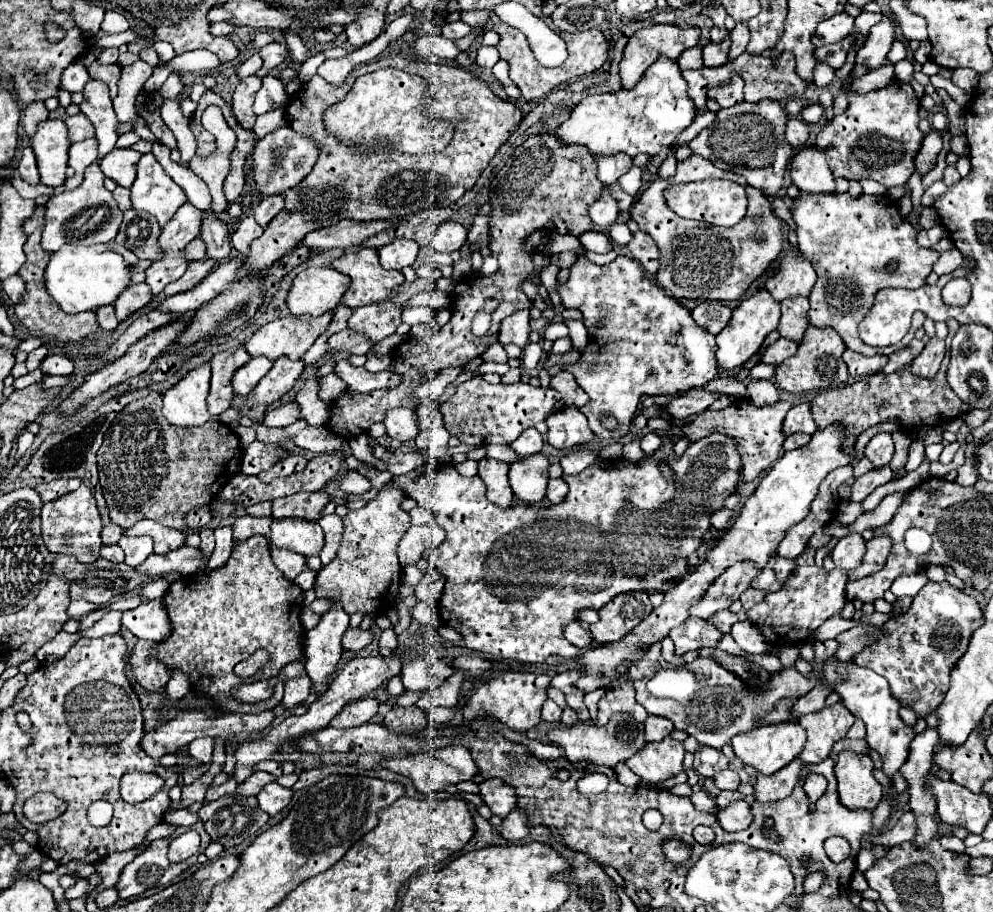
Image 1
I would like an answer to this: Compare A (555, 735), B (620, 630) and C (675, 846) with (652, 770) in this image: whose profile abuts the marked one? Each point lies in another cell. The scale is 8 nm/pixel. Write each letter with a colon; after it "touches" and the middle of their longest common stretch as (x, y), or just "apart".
A: touches (635, 753)
B: apart
C: apart

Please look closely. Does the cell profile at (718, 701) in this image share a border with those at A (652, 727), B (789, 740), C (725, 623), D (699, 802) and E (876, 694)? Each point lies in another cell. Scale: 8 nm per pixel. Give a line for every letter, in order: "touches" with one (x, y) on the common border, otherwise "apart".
A: touches (664, 717)
B: touches (743, 732)
C: apart
D: apart
E: touches (840, 683)

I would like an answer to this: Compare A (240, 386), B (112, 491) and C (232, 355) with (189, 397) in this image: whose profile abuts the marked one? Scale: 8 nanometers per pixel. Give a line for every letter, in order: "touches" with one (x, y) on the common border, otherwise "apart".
A: apart
B: touches (179, 425)
C: touches (208, 390)

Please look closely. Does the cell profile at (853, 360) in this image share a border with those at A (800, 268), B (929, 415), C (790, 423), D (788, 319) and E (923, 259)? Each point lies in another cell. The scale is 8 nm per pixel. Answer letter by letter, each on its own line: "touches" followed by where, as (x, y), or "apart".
A: apart
B: touches (866, 375)
C: apart
D: apart
E: touches (865, 355)

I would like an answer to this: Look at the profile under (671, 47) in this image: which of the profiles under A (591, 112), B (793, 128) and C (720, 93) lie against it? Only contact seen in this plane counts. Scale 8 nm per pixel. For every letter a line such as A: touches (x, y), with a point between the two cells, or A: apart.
A: touches (648, 67)
B: apart
C: apart

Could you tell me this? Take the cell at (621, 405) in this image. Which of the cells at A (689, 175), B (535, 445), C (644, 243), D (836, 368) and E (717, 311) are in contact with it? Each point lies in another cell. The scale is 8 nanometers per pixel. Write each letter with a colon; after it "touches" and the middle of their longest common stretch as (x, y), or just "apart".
A: touches (663, 289)
B: apart
C: touches (639, 264)
D: apart
E: touches (700, 325)

